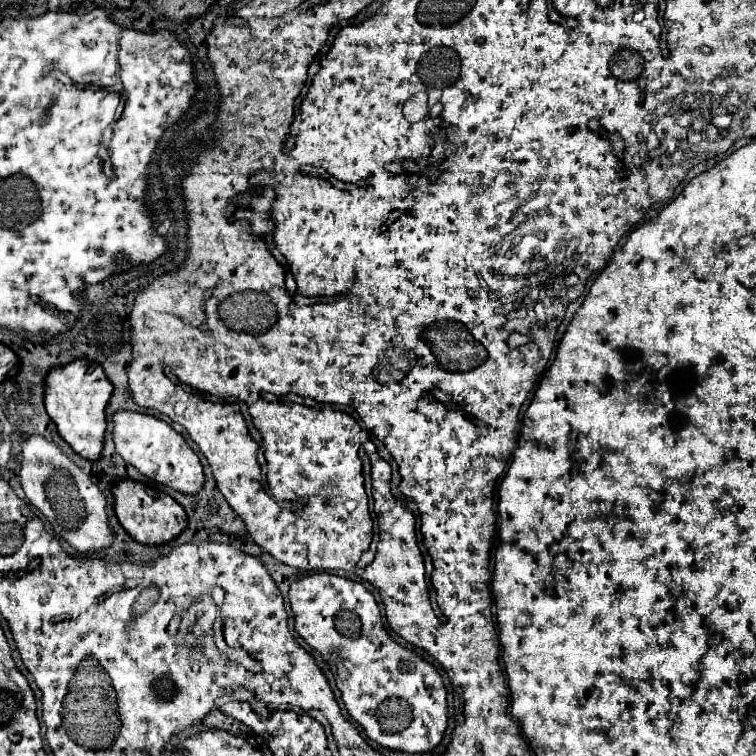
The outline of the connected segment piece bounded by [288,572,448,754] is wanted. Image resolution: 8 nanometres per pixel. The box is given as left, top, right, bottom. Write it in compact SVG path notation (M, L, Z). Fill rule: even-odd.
M316 572L292 582L288 598L294 612L296 632L328 662L332 674L336 676L336 686L342 692L348 714L360 722L360 726L364 726L366 736L394 752L432 752L442 742L448 728L448 702L442 676L438 674L436 666L426 662L410 648L392 640L392 636L384 630L374 596L360 582L352 582L328 572ZM404 662L414 662L414 670L402 672L400 666Z

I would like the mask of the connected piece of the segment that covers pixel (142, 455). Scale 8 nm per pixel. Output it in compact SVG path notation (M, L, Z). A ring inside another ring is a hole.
M116 412L114 444L116 444L116 452L128 464L132 464L136 470L140 470L150 480L156 480L158 484L164 484L182 494L198 494L204 486L202 464L194 454L194 450L174 428L170 428L166 422L154 416L140 414L140 412Z

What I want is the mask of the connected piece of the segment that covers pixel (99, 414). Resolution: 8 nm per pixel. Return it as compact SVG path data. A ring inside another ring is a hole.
M72 362L68 366L50 370L46 378L46 412L56 424L58 434L76 454L86 460L98 460L104 448L106 432L106 404L112 394L112 384L106 378L102 366L94 362Z

